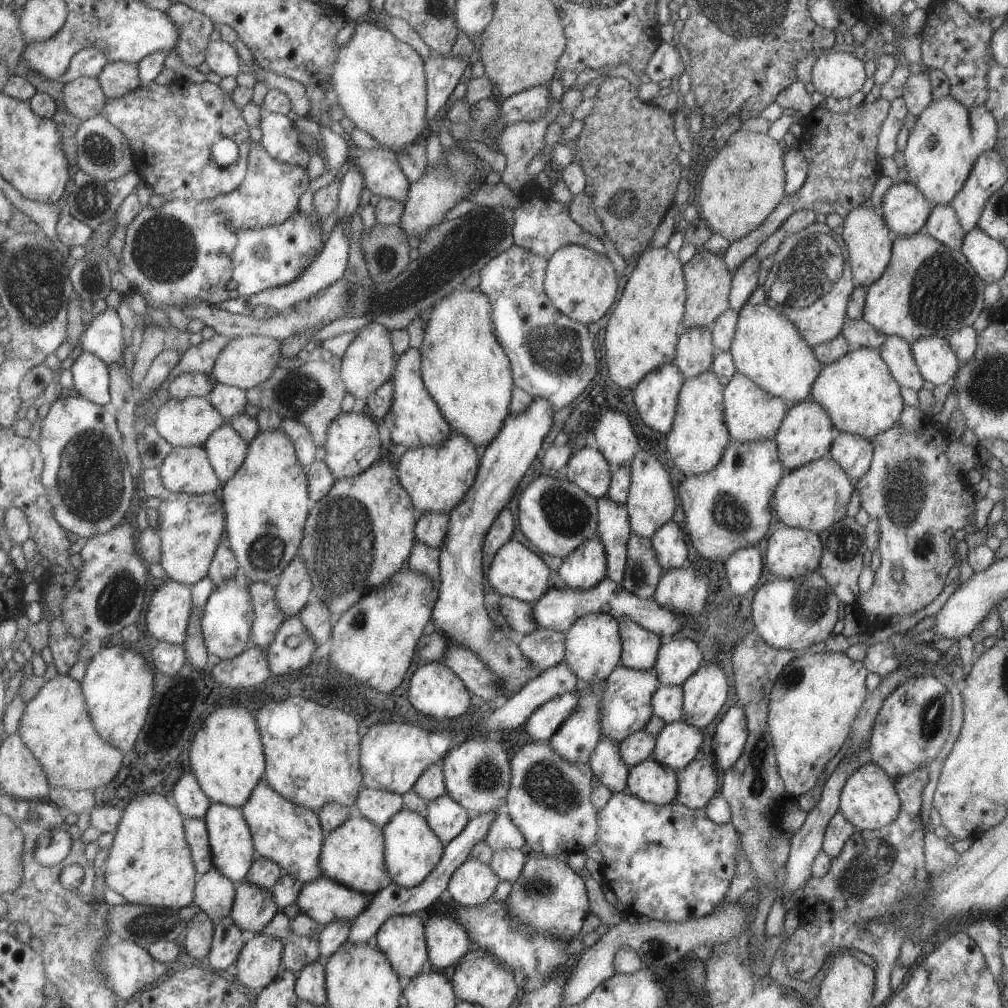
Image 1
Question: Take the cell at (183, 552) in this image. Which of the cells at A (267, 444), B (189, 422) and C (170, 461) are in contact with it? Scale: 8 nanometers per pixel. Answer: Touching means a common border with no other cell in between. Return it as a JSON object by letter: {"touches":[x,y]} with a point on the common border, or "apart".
{"A":{"touches":[222,508]},"B":"apart","C":{"touches":[193,494]}}

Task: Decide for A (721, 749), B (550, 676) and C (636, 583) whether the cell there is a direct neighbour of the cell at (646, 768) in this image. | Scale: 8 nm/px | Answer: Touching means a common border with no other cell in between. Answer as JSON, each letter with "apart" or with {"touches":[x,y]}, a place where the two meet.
{"A":"apart","B":"apart","C":"apart"}

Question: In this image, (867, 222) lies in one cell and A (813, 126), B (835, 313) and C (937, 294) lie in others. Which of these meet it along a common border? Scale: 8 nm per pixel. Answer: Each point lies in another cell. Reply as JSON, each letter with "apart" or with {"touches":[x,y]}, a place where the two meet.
{"A":{"touches":[853,207]},"B":{"touches":[847,259]},"C":{"touches":[886,264]}}

